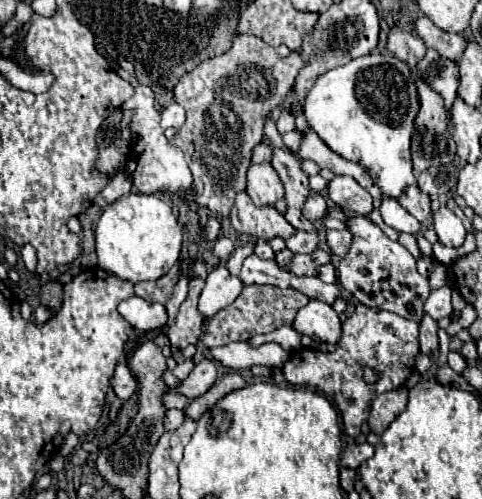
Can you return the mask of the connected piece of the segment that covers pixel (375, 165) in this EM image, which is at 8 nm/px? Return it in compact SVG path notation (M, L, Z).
M373 51L343 67L327 71L305 99L303 113L311 129L341 157L365 167L383 195L399 199L415 183L411 167L411 135L419 97L411 67L395 55Z

